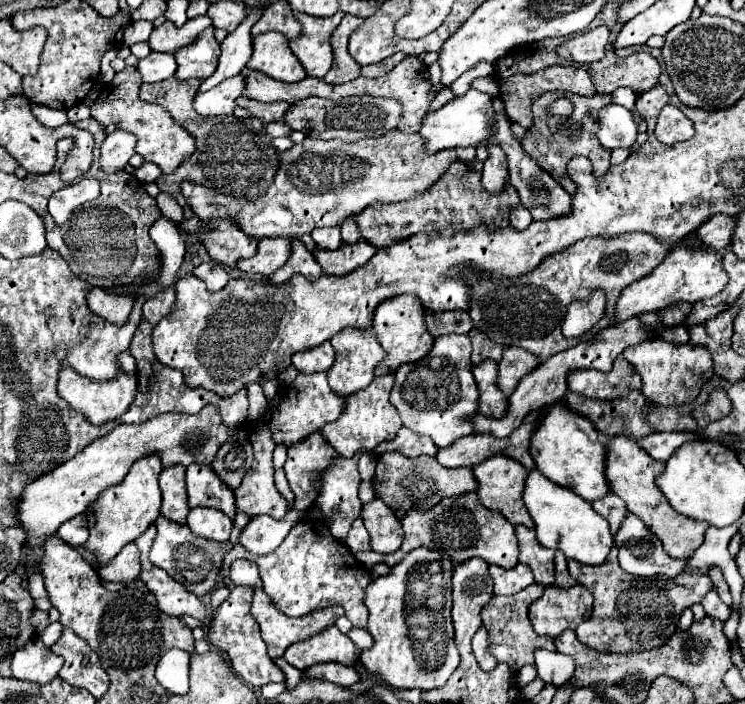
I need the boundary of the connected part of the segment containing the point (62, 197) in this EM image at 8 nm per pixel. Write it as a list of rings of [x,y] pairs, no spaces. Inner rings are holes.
[[[83,178],[75,184],[61,188],[57,194],[53,194],[48,203],[48,211],[56,224],[61,225],[69,220],[77,207],[95,200],[99,194],[99,181],[93,180],[93,178]],[[59,213],[65,213],[65,217],[59,217]]]

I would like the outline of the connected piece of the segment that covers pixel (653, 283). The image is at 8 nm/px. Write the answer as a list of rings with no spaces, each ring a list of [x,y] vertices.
[[[675,246],[667,254],[667,258],[649,276],[629,284],[621,292],[619,302],[615,306],[615,322],[613,324],[621,324],[621,322],[625,322],[633,316],[645,314],[645,312],[663,310],[665,306],[671,306],[673,302],[695,304],[699,300],[715,296],[727,284],[727,274],[723,270],[721,260],[723,260],[723,256],[713,250],[689,250],[689,248]]]

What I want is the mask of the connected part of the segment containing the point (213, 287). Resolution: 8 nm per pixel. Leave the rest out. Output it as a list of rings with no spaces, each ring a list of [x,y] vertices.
[[[203,262],[203,264],[199,264],[193,270],[193,274],[207,284],[209,292],[219,292],[229,282],[229,274],[219,264],[215,264],[215,262]]]

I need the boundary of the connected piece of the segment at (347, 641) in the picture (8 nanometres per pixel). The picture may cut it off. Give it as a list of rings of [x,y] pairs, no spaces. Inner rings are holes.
[[[327,626],[313,638],[289,646],[283,654],[283,658],[297,670],[305,670],[321,662],[339,662],[345,666],[353,666],[355,656],[357,648],[353,640],[347,634],[339,632],[337,626]]]

